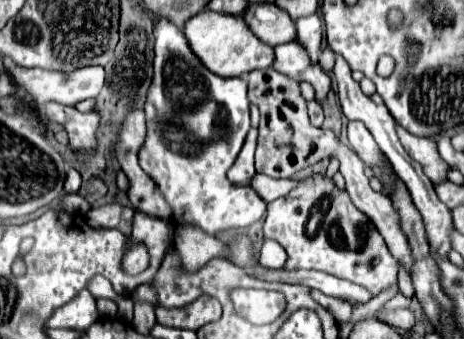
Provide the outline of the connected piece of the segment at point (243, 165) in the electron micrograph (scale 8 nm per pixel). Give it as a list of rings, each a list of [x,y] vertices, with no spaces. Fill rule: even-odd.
[[[250,129],[248,131],[248,137],[244,141],[244,147],[236,159],[236,163],[228,169],[228,179],[232,183],[238,183],[238,185],[246,185],[250,183],[250,179],[254,177],[254,151],[256,151],[256,135],[258,131],[256,129]]]

